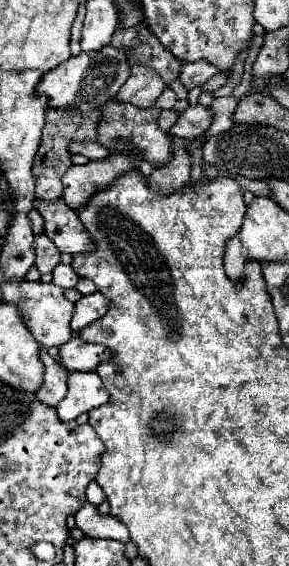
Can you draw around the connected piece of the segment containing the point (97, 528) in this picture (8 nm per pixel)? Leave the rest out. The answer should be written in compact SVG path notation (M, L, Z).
M85 502L77 514L75 514L75 526L79 530L83 530L87 536L101 536L101 538L113 538L119 540L123 544L129 542L129 532L125 530L125 526L117 520L113 520L113 516L101 516L97 512L95 506L91 506L89 502Z

